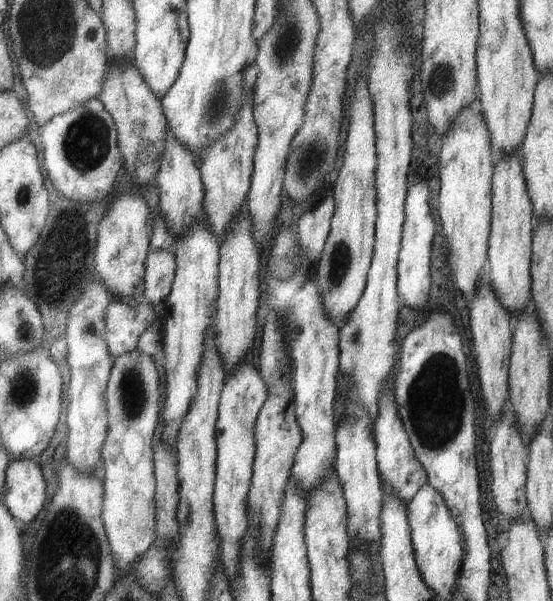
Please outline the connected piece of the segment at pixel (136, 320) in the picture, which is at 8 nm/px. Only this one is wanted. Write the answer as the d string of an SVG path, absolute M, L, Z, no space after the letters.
M144 300L136 306L112 303L107 309L106 323L108 349L117 358L138 349L140 336L150 324L155 324L155 309Z

